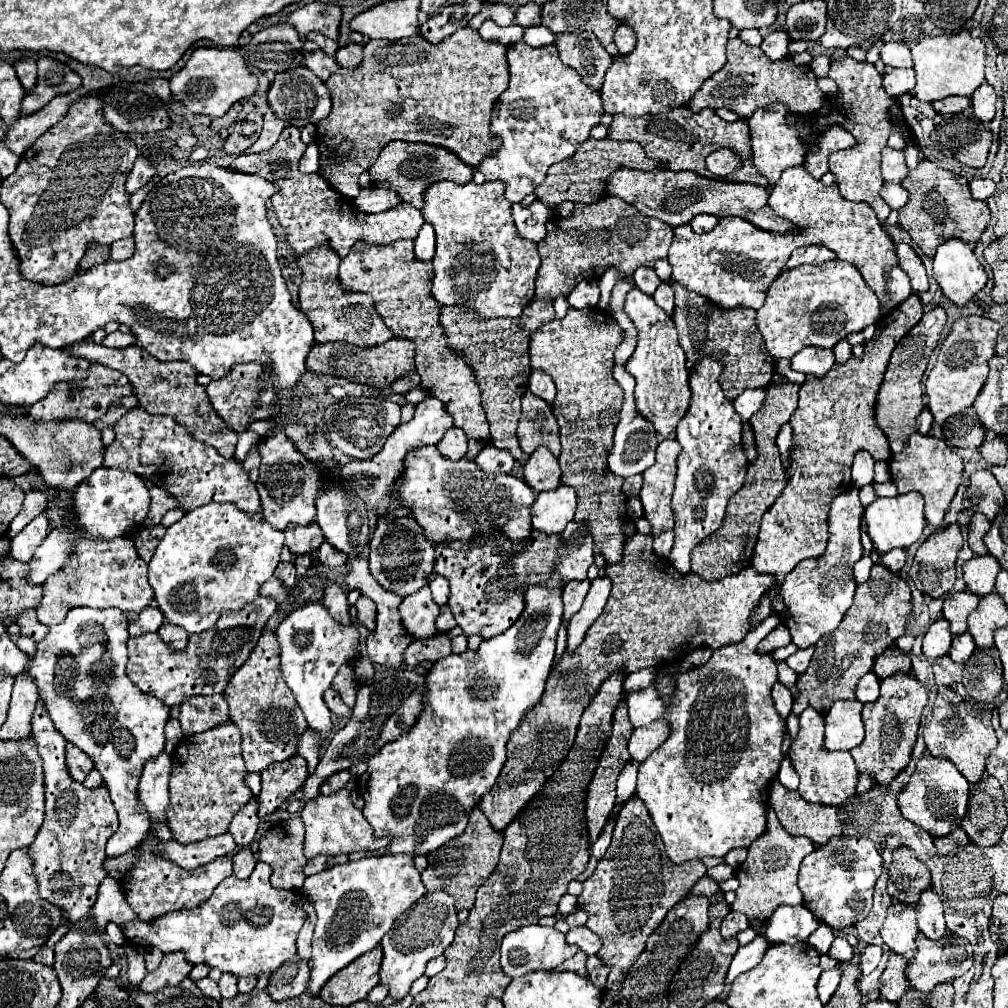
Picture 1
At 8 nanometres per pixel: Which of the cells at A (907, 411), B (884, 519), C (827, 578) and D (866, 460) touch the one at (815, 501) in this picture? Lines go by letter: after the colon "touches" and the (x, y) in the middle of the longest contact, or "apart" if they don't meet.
A: touches (882, 381)
B: apart
C: touches (810, 557)
D: touches (854, 459)

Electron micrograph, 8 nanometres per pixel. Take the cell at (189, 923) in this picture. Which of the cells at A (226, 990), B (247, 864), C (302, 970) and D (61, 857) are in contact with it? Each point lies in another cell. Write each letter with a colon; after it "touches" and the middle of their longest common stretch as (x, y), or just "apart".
A: touches (231, 973)
B: touches (247, 876)
C: touches (282, 963)
D: touches (96, 896)

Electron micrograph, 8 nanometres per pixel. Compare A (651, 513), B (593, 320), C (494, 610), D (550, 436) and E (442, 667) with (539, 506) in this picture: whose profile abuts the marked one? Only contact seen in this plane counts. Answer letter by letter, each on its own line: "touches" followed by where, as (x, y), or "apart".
A: apart
B: touches (575, 495)
C: touches (545, 532)
D: apart
E: touches (566, 525)

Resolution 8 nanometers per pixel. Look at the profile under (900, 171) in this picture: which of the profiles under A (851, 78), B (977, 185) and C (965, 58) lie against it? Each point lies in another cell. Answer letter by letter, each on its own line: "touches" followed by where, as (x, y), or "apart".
A: touches (880, 163)
B: apart
C: apart

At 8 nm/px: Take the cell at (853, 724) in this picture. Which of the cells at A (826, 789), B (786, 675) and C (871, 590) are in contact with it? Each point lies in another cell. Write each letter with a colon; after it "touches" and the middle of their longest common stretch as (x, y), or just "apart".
A: touches (824, 739)
B: apart
C: touches (838, 700)

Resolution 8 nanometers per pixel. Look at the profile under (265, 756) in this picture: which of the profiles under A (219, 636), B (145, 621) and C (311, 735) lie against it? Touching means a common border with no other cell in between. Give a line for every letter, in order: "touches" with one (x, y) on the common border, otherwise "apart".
A: touches (244, 663)
B: apart
C: touches (300, 739)

